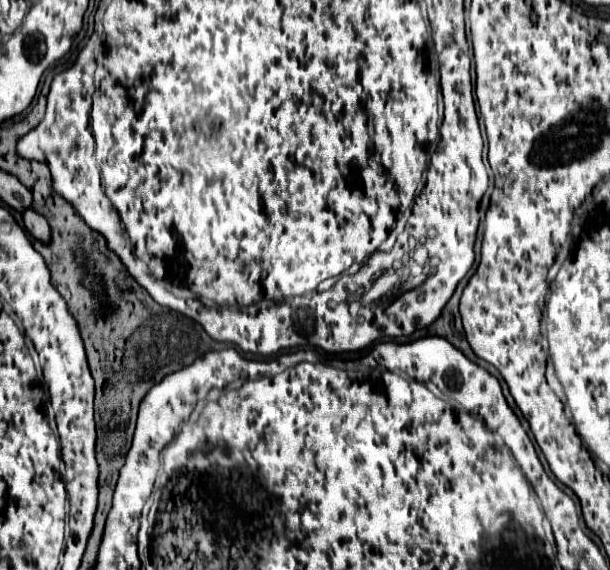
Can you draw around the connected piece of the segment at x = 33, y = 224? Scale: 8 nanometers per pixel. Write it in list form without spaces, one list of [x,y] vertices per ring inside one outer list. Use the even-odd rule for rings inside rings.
[[[24,209],[22,211],[22,219],[24,219],[24,225],[26,229],[40,241],[50,241],[50,225],[48,221],[36,213],[34,209]]]

